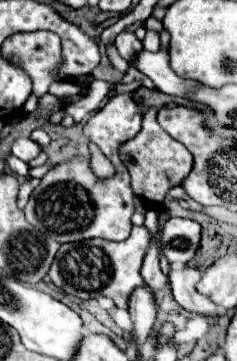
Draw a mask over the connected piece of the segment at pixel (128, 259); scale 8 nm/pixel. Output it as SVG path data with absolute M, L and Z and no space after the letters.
M134 226L130 238L124 242L108 242L102 238L94 238L76 244L62 244L48 276L52 284L60 288L64 294L76 296L80 300L104 294L106 298L112 298L118 308L128 308L130 294L134 292L134 288L144 284L140 276L140 266L148 244L150 244L150 232L144 226Z

